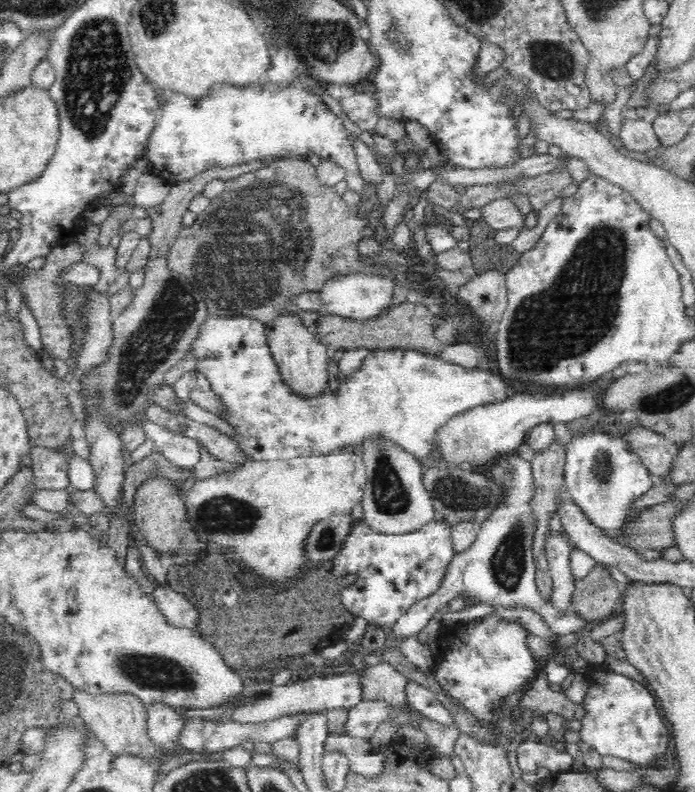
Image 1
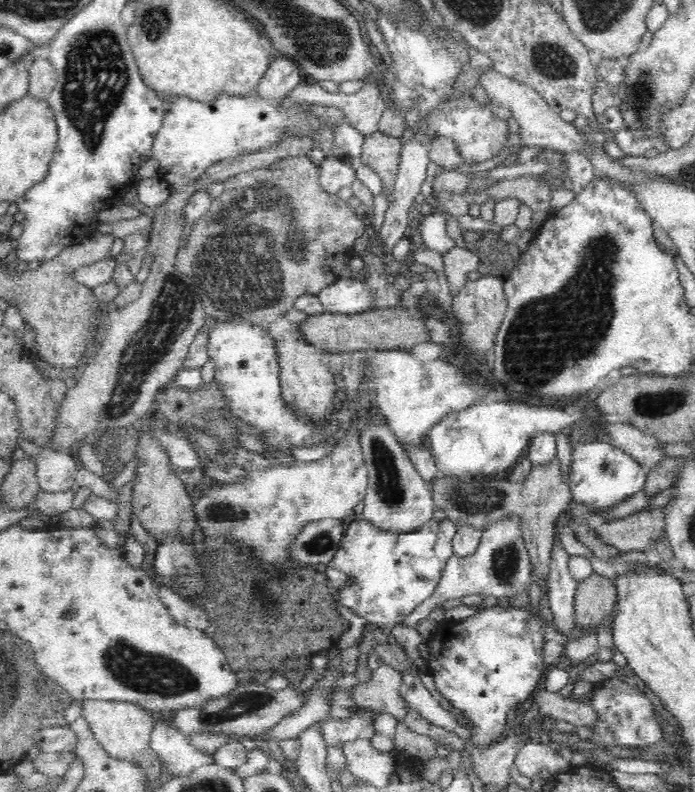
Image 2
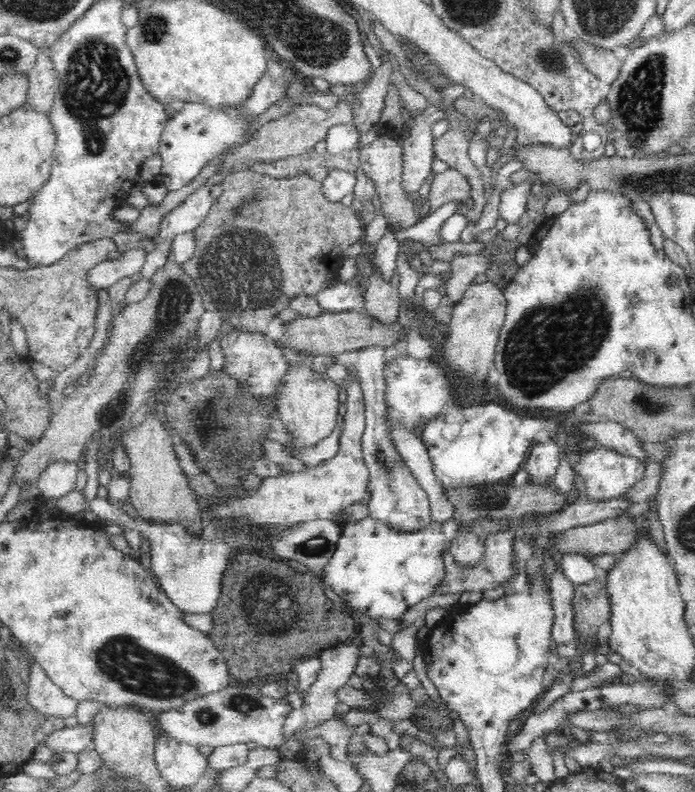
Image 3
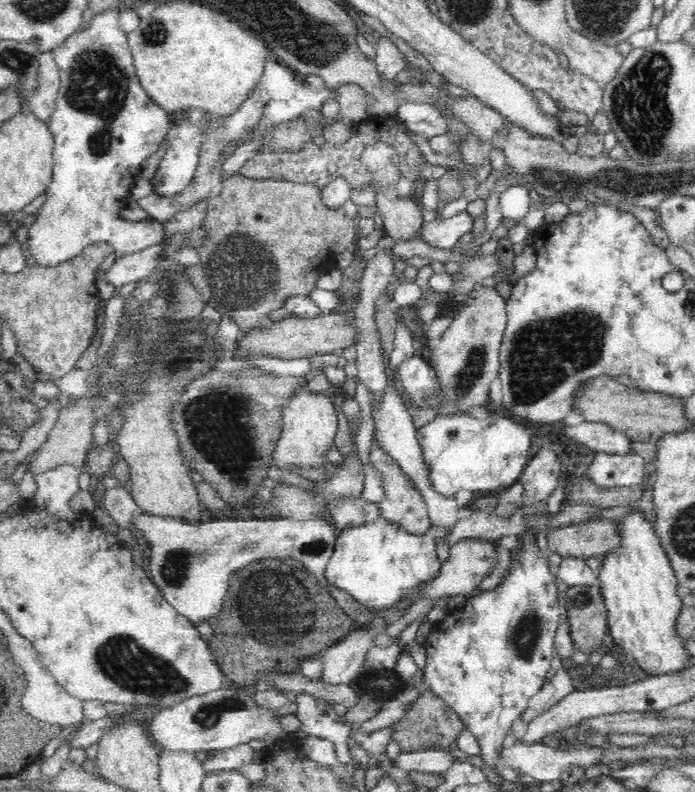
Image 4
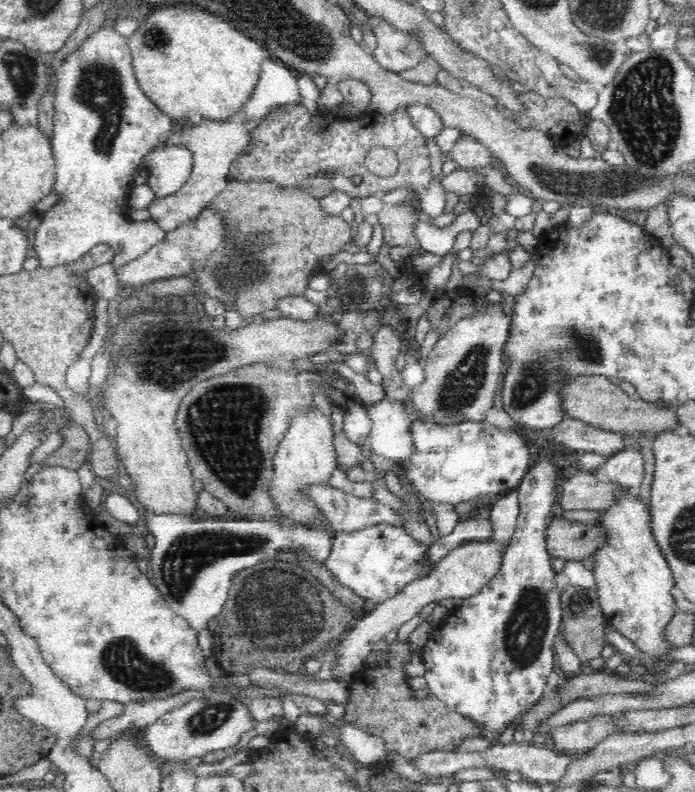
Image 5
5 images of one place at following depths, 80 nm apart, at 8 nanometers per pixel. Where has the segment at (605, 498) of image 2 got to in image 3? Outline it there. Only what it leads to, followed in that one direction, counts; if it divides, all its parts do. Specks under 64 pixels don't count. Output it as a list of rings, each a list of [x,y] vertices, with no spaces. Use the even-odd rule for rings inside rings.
[[[599,447],[581,456],[581,461],[575,468],[576,490],[580,495],[596,501],[607,501],[640,482],[645,475],[645,463],[635,456],[621,455],[620,453]]]

